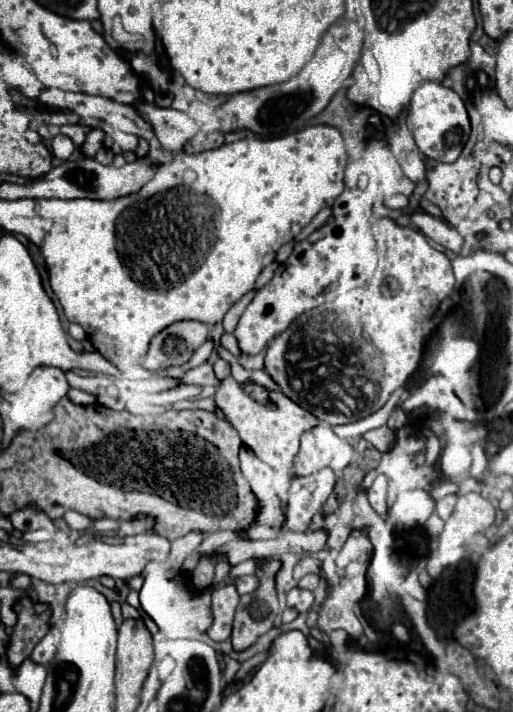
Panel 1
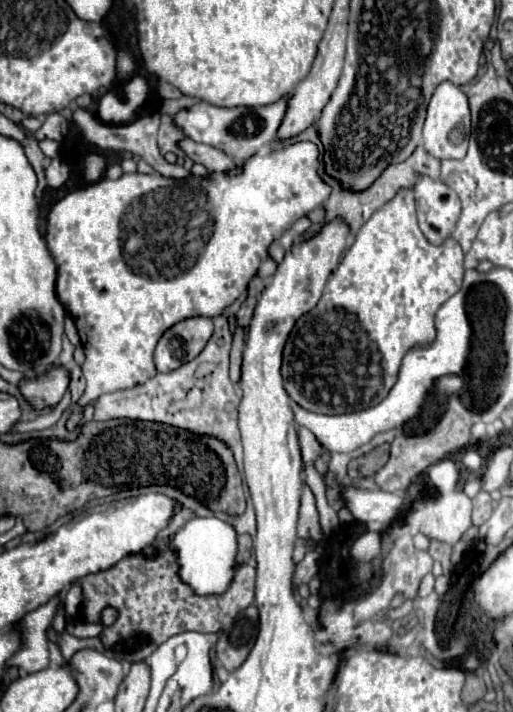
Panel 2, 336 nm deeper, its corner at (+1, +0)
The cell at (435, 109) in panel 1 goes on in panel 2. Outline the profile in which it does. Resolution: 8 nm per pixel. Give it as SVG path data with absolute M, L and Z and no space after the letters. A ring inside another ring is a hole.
M444 81L436 87L428 105L428 115L424 123L424 135L422 135L424 149L438 159L462 159L468 149L468 137L470 137L468 97L460 87L456 87L450 81Z

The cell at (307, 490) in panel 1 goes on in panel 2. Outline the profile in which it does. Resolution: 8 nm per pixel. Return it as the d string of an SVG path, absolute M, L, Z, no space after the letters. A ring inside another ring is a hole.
M304 485L304 489L302 489L300 519L298 519L298 537L302 537L302 539L314 539L316 543L322 539L322 531L320 531L320 521L318 521L318 511L316 511L314 493L310 491L308 485Z

